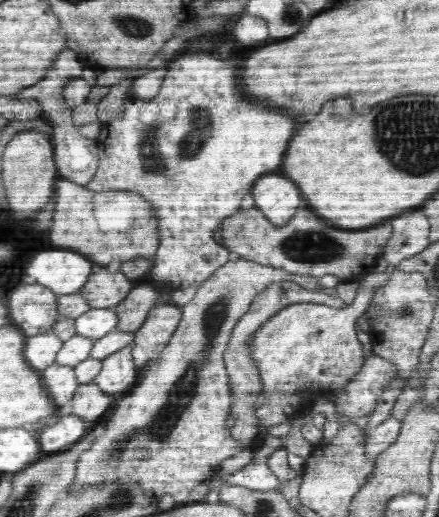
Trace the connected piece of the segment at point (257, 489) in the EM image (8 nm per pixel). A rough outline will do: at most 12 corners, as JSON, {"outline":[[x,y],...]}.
{"outline":[[265,460],[251,462],[225,477],[255,494],[280,491]]}

